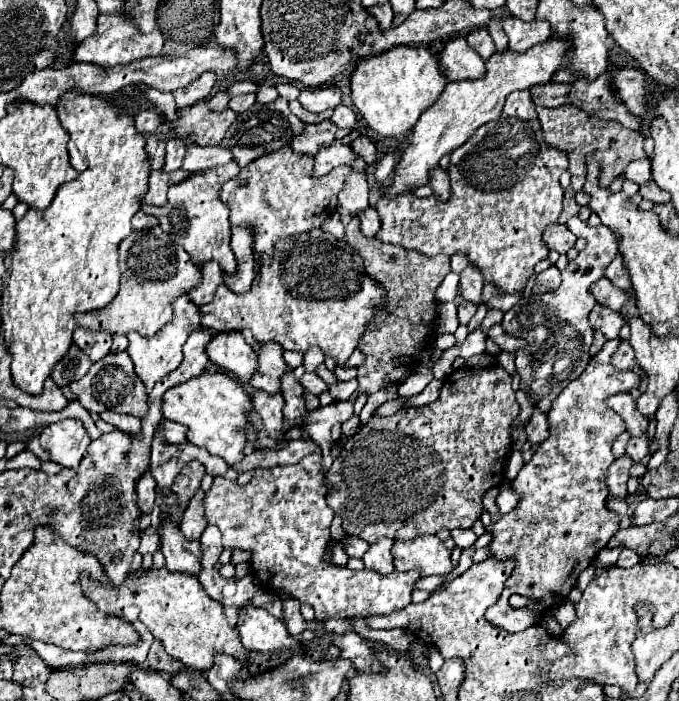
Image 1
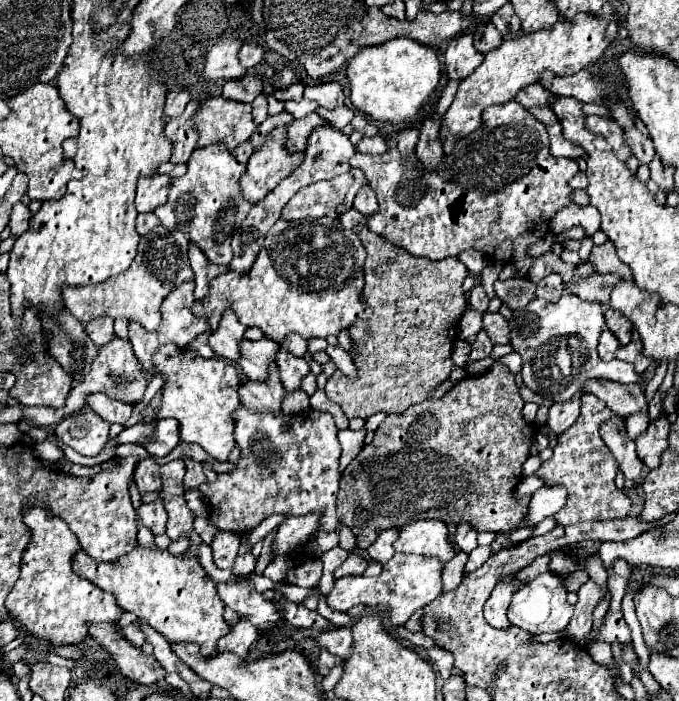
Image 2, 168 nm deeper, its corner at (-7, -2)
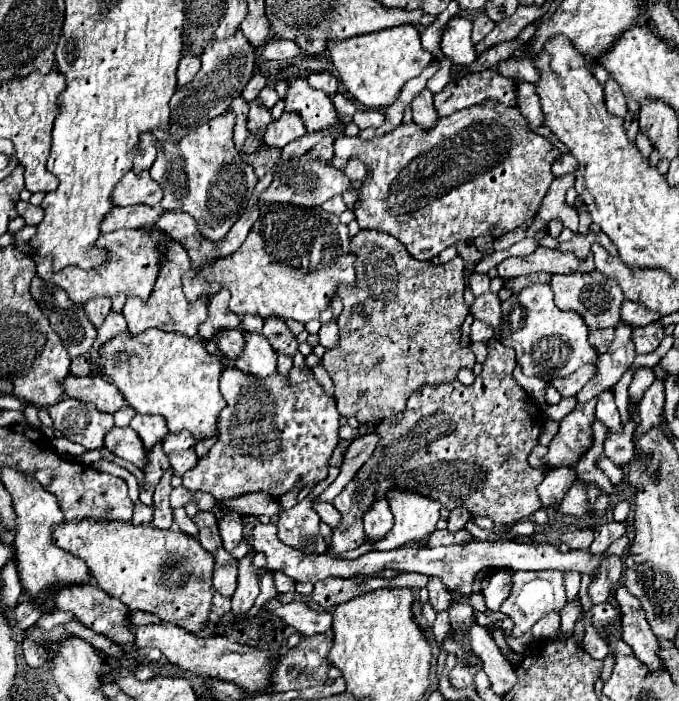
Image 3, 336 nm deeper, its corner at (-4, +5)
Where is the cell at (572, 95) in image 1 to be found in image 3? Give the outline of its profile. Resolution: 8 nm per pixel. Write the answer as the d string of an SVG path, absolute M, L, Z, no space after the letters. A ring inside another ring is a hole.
M494 67L450 81L440 93L434 95L434 109L438 117L452 115L460 109L482 103L484 99L496 99L504 105L514 105L516 81L502 77Z

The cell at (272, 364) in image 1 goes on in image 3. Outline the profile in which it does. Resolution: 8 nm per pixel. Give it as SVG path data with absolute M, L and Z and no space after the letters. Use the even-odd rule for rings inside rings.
M238 329L218 331L210 341L218 347L218 351L220 351L222 355L226 355L226 357L232 359L232 361L240 355L240 351L242 351L242 347L244 347L244 337L242 337L242 333L240 333Z

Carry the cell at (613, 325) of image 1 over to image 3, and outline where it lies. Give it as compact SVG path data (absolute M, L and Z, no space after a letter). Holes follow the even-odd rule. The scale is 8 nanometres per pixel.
M624 301L620 311L622 311L622 321L632 323L632 327L644 327L662 317L662 313L650 311L642 303L634 303L634 301Z

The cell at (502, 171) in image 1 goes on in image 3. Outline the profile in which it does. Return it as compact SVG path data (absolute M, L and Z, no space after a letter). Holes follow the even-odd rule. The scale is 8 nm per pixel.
M486 99L484 103L478 103L464 111L440 117L428 131L416 123L402 123L392 133L380 137L380 141L376 137L364 141L360 137L348 137L342 133L334 141L334 155L360 157L368 167L368 177L364 179L362 189L358 191L358 201L354 205L360 229L376 229L388 233L396 237L414 259L430 261L456 241L476 239L484 233L500 237L508 231L518 229L530 217L534 217L540 209L542 197L554 181L550 167L558 157L558 151L548 139L534 135L516 107L504 107L502 103ZM410 165L412 183L400 181L402 171Z

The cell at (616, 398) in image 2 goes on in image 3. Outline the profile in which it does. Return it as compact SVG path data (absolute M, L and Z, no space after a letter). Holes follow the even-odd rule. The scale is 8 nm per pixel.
M588 363L588 365L580 367L580 369L576 369L576 371L574 371L572 375L568 375L568 377L554 377L554 379L550 381L550 385L552 385L562 397L572 397L572 395L576 395L576 393L592 379L592 375L594 375L594 365Z

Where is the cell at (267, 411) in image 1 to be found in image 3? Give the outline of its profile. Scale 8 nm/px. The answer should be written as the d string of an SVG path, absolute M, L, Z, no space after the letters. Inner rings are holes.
M242 329L242 335L246 339L246 345L242 355L236 359L236 367L258 377L272 375L276 371L276 351L268 343L268 339L262 333L248 333L246 329Z

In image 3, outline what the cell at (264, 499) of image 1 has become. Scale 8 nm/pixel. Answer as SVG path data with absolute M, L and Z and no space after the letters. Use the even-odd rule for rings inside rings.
M226 365L220 375L220 391L224 395L226 407L218 417L218 441L212 445L208 455L184 475L182 485L186 489L210 493L218 501L250 491L266 491L272 497L280 497L288 493L298 481L320 483L326 479L328 459L338 445L340 413L336 409L334 395L328 395L322 389L308 365L302 369L292 367L288 375L280 375L276 371L264 379L242 373L234 365Z

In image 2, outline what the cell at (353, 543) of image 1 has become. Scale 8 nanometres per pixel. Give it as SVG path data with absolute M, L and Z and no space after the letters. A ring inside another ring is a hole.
M339 524L335 530L339 532L339 546L341 546L343 550L347 550L347 552L353 552L353 550L357 548L355 534L353 534L347 526L343 526L343 524Z

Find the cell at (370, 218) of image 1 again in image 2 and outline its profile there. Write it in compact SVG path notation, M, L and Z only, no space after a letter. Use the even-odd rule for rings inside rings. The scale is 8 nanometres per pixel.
M365 186L363 190L359 190L359 194L355 196L355 202L353 202L353 208L365 216L373 216L379 210L379 204L377 204L377 198L375 198L375 192L371 186Z

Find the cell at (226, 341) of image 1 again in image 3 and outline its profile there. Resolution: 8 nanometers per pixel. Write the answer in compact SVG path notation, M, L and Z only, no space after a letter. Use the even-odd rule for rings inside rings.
M222 289L210 297L208 319L198 327L198 331L204 339L210 339L220 329L240 327L240 317L228 309L228 301L230 301L230 291L226 291L226 289Z

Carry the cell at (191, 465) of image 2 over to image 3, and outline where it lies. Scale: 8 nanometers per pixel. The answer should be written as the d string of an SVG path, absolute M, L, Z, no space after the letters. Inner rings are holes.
M180 431L180 433L168 433L164 437L162 449L170 459L174 475L182 477L188 469L192 469L198 463L196 451L194 451L194 437L190 431Z

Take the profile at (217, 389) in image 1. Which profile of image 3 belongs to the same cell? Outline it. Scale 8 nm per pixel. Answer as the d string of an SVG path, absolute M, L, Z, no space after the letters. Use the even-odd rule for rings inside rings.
M148 329L140 335L130 335L128 331L124 331L100 347L100 367L102 367L102 377L118 387L118 391L124 395L124 399L136 413L162 415L166 419L170 433L178 433L186 429L196 439L216 435L216 419L224 409L224 397L218 389L222 361L218 355L210 355L204 349L204 341L200 337L164 333L160 329ZM116 353L126 353L128 359L118 361Z

